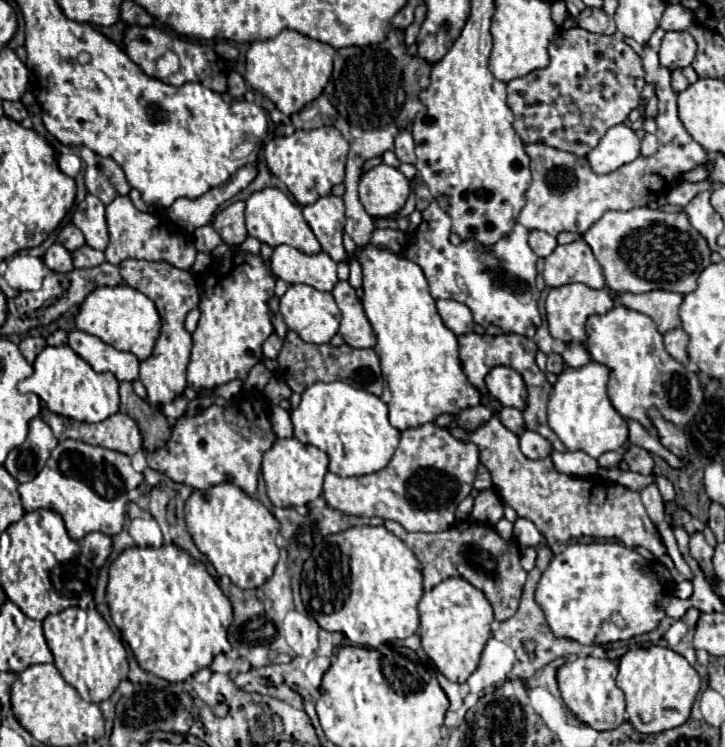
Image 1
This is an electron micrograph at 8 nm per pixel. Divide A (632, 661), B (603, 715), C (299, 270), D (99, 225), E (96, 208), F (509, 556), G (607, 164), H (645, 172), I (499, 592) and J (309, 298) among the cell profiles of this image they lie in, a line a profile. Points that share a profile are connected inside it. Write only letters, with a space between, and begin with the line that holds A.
A
B
C
D E
F I
G
H
J

